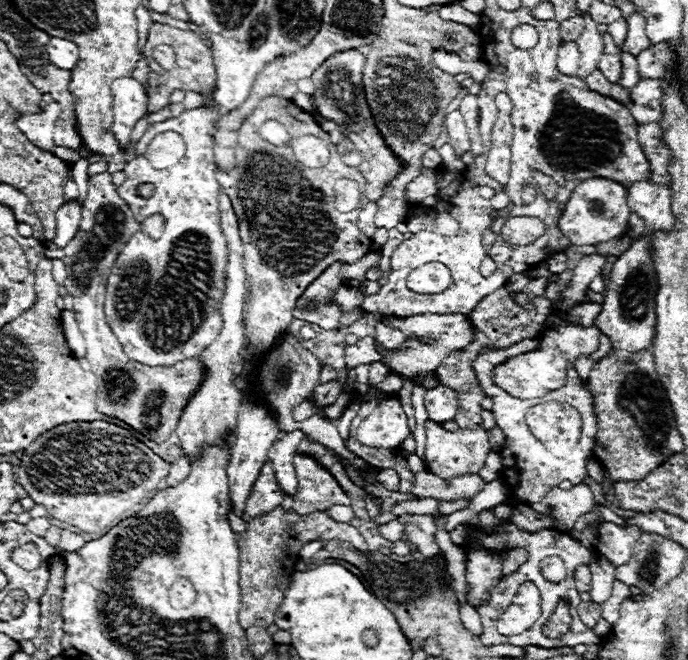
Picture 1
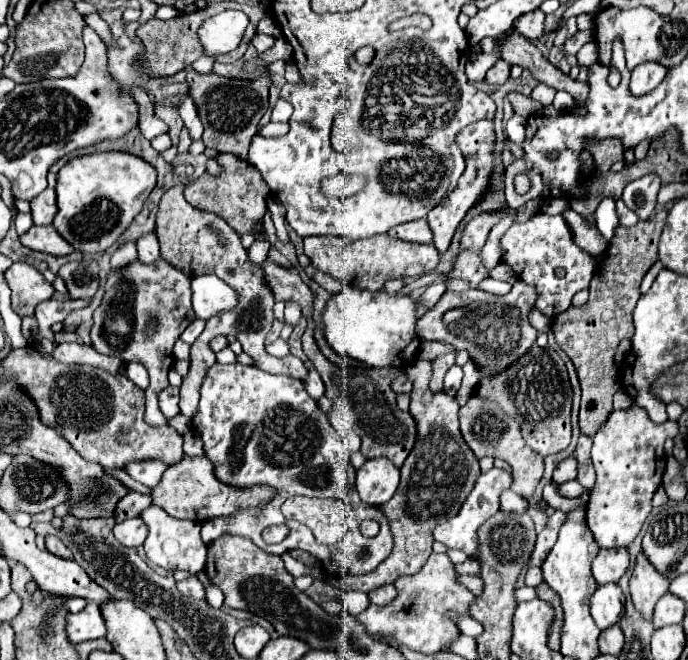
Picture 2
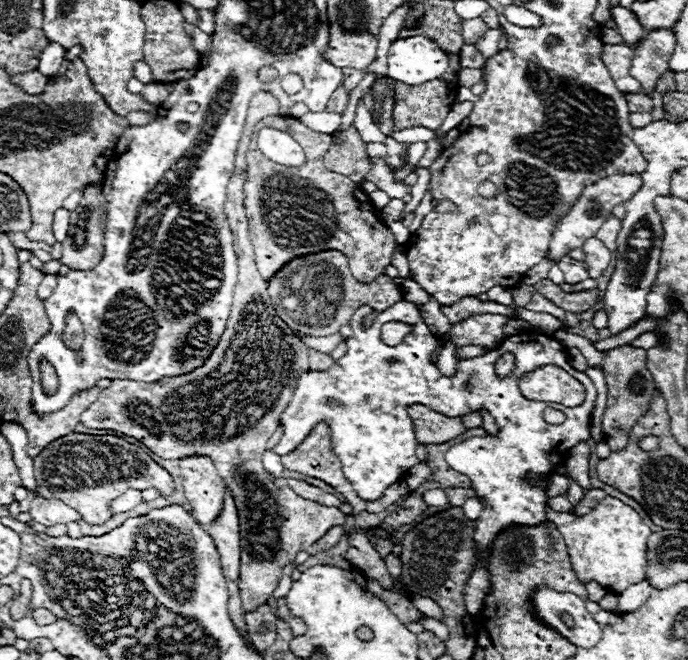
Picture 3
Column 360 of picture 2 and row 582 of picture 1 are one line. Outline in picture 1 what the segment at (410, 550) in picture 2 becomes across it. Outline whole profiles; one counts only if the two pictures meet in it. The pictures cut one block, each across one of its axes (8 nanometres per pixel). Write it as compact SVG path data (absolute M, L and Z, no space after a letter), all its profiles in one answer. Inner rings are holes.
M580 565L574 572L574 580L578 592L590 592L592 588L592 574L588 565Z

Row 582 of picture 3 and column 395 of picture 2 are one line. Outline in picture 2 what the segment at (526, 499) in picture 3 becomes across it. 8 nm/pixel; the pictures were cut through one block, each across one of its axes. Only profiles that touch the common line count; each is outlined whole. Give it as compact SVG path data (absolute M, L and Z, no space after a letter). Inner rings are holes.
M388 458L366 460L356 472L356 490L370 504L384 504L398 488L400 470Z

